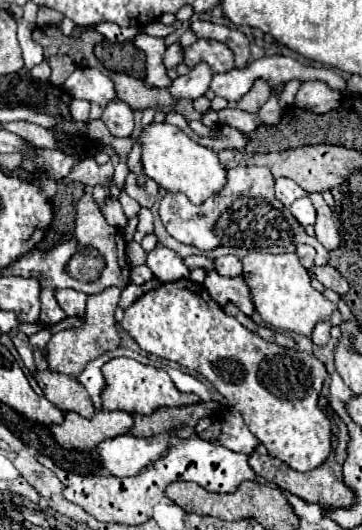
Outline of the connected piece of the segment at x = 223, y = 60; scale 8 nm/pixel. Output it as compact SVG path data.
M197 40L193 46L183 48L183 62L193 68L199 62L207 62L211 66L211 70L215 74L219 72L229 72L231 68L235 68L235 60L233 60L233 52L217 40Z

